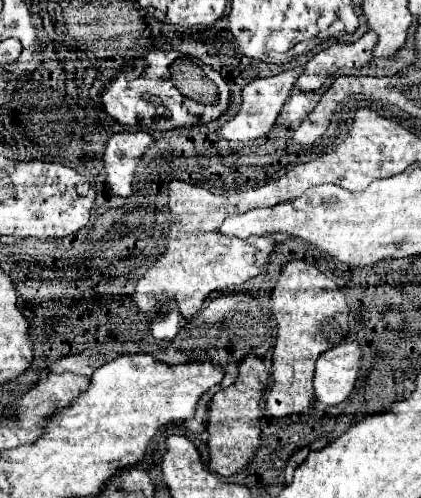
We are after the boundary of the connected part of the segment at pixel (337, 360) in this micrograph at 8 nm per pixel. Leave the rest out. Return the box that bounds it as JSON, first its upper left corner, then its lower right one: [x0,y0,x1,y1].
[315,345,361,407]

